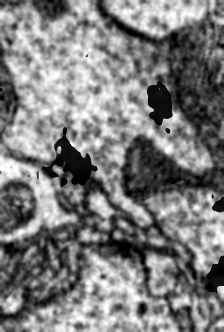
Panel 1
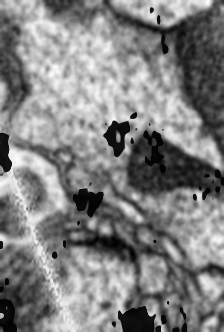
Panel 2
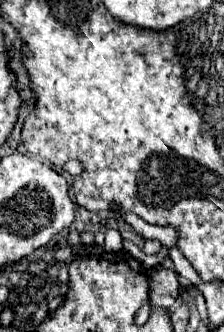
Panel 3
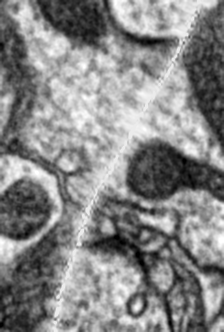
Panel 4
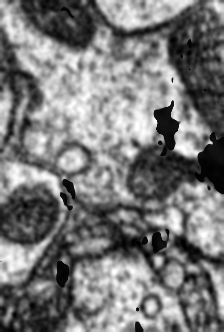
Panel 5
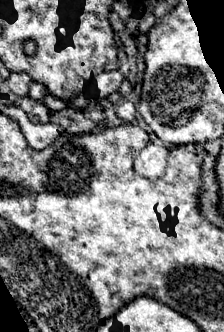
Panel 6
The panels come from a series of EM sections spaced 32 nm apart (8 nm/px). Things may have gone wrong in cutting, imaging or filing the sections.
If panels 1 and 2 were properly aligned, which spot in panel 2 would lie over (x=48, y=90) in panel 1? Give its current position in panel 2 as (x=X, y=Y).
(x=55, y=79)

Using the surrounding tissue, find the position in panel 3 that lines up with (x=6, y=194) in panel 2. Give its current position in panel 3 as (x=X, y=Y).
(x=7, y=196)

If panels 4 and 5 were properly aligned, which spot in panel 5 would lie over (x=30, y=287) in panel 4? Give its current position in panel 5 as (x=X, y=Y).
(x=44, y=290)

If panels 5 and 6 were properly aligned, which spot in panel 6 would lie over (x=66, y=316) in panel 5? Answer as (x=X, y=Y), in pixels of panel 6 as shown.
(x=107, y=9)

